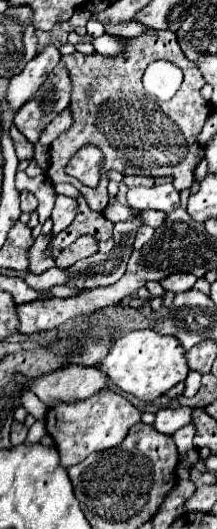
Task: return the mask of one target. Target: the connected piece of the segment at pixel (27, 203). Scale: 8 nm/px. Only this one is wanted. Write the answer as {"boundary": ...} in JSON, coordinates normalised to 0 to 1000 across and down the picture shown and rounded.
{"boundary":[[[101,361],[101,365],[92,365],[92,395],[101,395],[111,403],[147,403],[147,399],[166,399],[166,391],[175,391],[166,372],[157,372],[147,365]]]}

